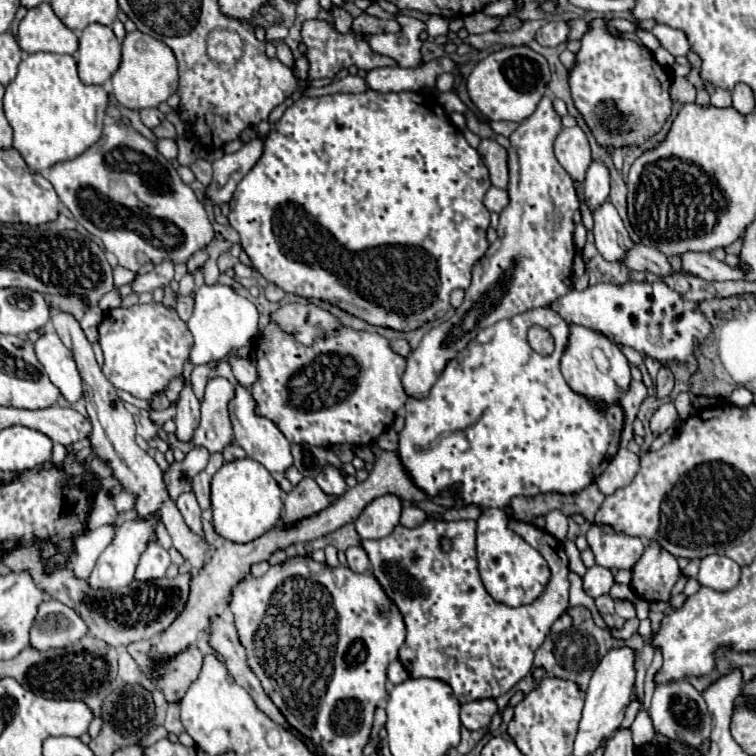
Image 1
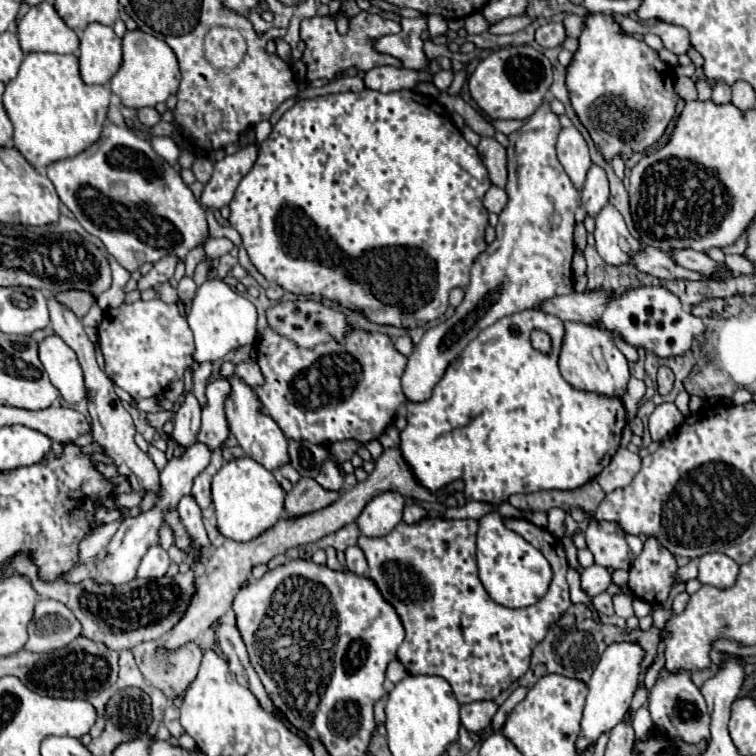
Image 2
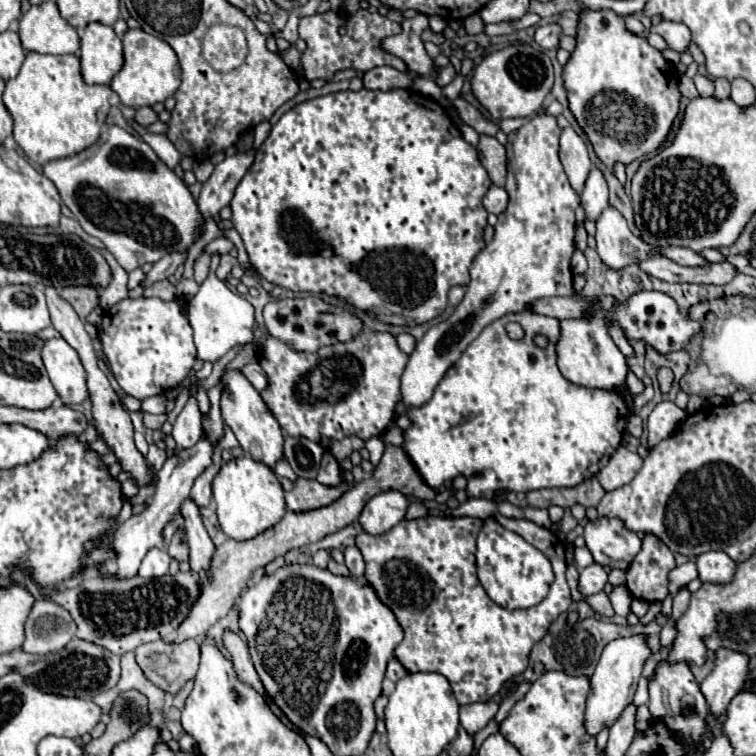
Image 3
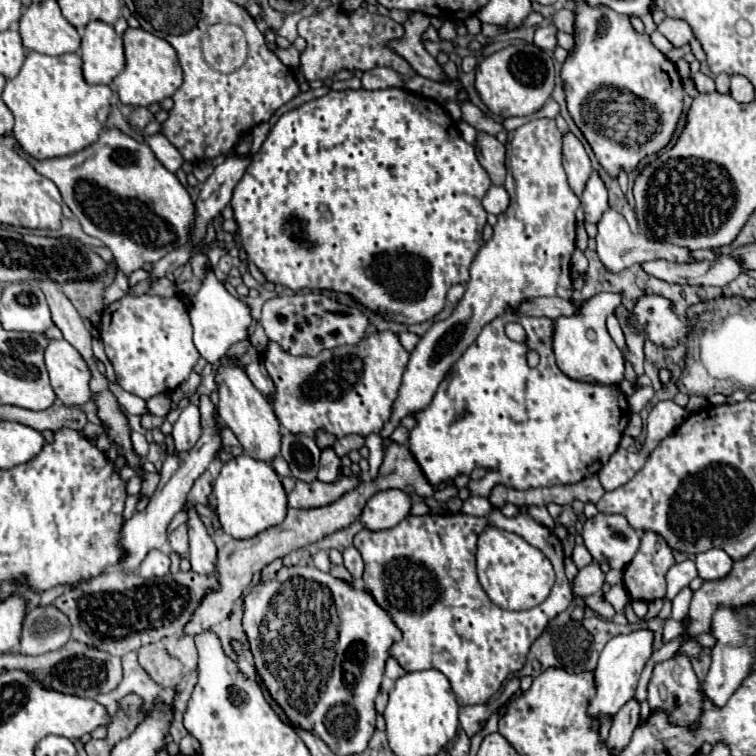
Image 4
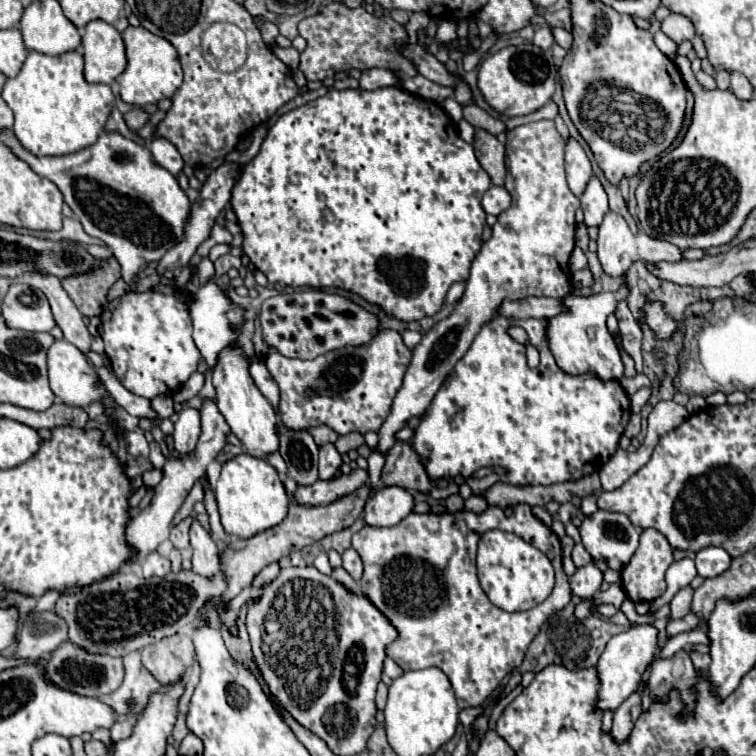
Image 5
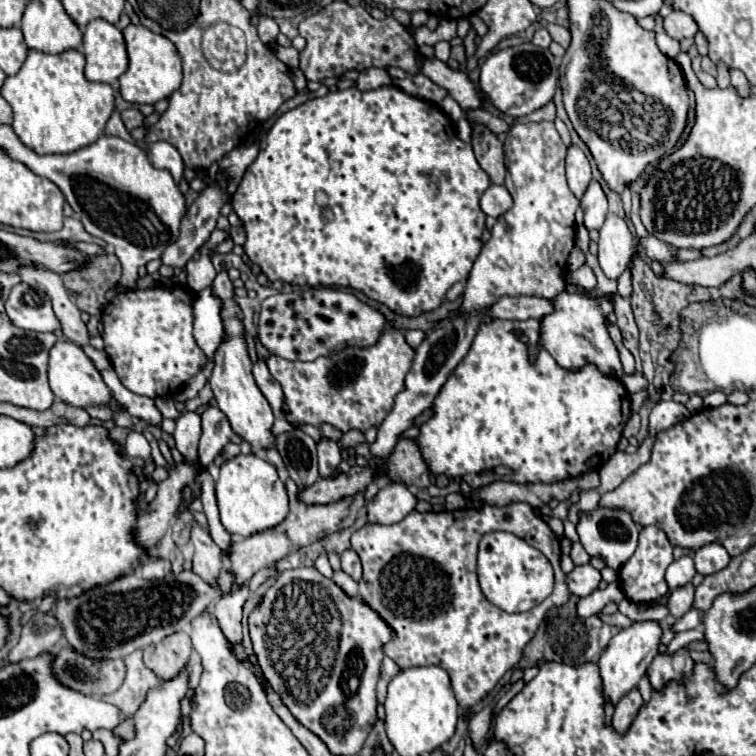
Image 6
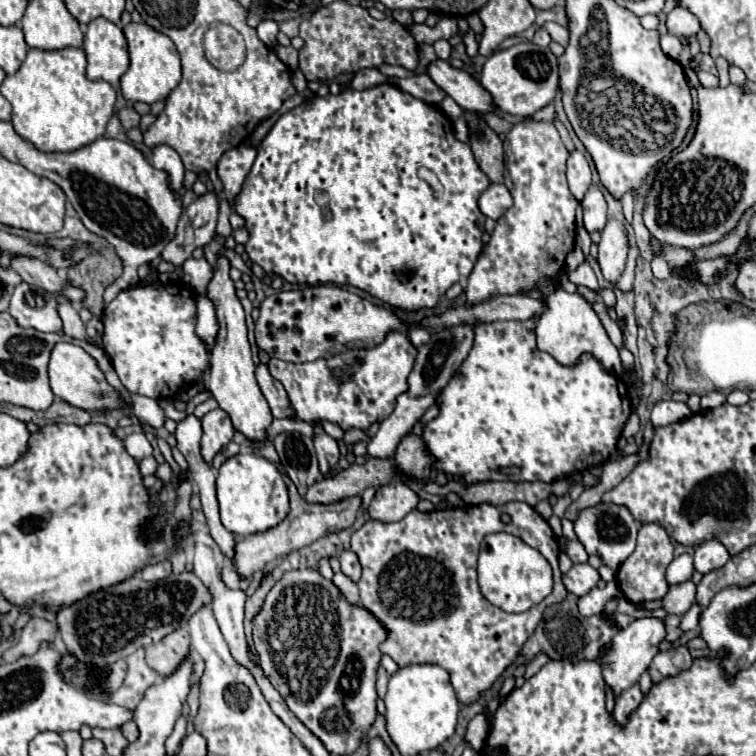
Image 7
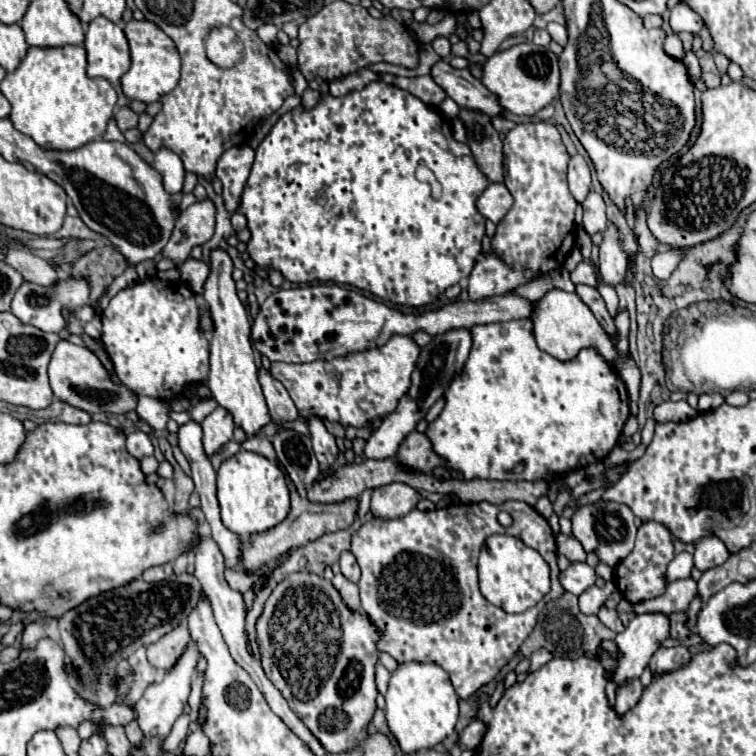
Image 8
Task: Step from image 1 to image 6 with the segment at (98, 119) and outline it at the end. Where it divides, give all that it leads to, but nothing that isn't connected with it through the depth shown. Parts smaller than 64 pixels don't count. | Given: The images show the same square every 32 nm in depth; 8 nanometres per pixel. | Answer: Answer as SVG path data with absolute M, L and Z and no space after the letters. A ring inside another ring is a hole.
M28 50L28 58L18 74L4 80L2 96L14 112L12 128L34 152L74 152L104 134L104 126L114 110L114 90L110 84L86 80L84 64L84 54L78 50L64 50L60 54Z

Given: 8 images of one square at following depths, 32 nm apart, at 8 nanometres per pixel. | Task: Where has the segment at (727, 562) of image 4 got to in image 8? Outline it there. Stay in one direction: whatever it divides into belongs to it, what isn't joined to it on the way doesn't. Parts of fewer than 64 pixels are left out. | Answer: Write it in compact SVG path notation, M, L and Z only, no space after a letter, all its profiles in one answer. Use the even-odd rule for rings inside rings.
M704 536L696 542L696 550L694 550L694 566L704 572L708 568L720 566L724 564L724 560L728 560L728 550L724 546L724 542L718 536Z

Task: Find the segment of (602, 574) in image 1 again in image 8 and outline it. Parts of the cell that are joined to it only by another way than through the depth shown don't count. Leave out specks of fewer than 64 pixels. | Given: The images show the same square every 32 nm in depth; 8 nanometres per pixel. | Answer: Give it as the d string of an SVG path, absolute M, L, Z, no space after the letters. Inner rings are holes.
M572 562L566 570L558 574L558 580L566 592L572 592L578 596L596 582L596 572L586 562Z

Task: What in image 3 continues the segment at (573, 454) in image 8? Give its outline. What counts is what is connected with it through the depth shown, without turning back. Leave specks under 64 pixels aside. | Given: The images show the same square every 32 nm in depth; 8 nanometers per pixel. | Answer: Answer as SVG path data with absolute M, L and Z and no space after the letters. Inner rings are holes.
M526 310L506 314L488 324L480 332L480 336L466 348L460 360L448 370L450 374L438 384L428 404L408 410L414 426L404 434L404 450L408 452L410 460L416 464L420 476L430 488L438 488L442 482L454 480L456 476L466 476L466 492L470 498L492 500L494 492L500 488L512 492L528 492L538 488L576 486L588 476L596 476L602 464L610 460L610 456L622 442L626 402L620 394L598 388L590 390L566 380L556 366L556 336L558 320L554 318L532 314ZM508 322L518 322L524 328L526 336L522 340L512 340L504 330ZM536 334L548 338L546 348L534 344ZM530 356L536 356L536 362L532 362ZM456 388L464 392L464 396L456 392ZM444 412L452 414L450 422L456 426L444 424ZM464 416L470 418L464 420Z

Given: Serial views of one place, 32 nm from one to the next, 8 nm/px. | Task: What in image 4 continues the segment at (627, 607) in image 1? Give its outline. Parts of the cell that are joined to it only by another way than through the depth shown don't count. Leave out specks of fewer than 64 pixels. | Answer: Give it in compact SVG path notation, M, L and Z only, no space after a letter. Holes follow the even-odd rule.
M616 584L616 586L612 586L608 592L604 592L604 594L602 594L602 598L604 598L606 602L610 602L610 604L616 608L616 612L624 612L624 606L626 606L626 602L630 600L622 584Z

